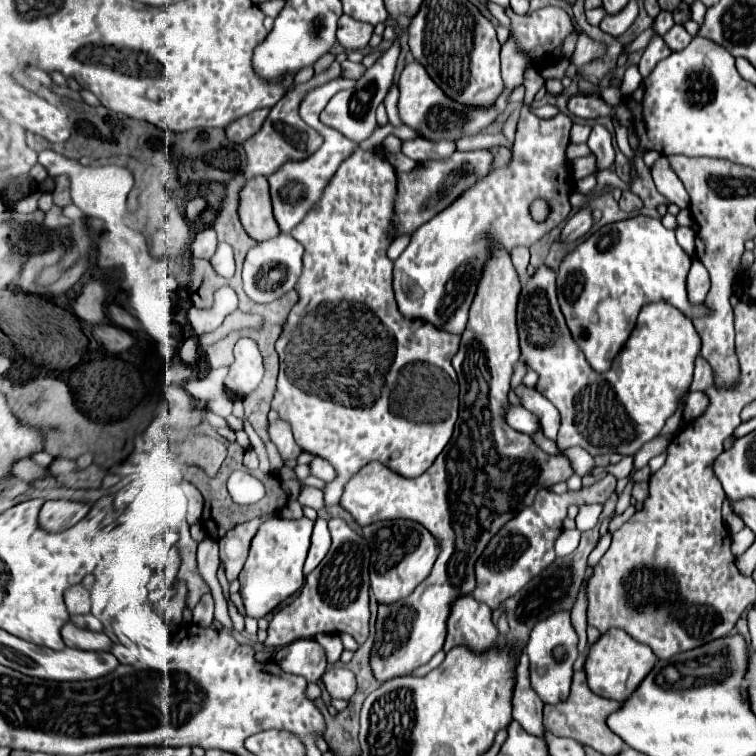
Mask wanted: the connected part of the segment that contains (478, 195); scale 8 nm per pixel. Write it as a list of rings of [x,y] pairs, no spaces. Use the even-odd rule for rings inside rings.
[[[522,107],[516,139],[512,145],[512,157],[506,167],[492,169],[488,175],[478,179],[474,187],[468,187],[446,211],[440,211],[434,219],[422,225],[414,235],[406,251],[394,263],[394,293],[400,311],[410,319],[424,319],[450,333],[462,333],[466,327],[470,303],[474,301],[482,271],[492,257],[492,247],[500,245],[508,253],[514,247],[532,247],[556,225],[560,225],[570,213],[570,163],[566,159],[566,147],[570,143],[572,121],[560,113],[552,119],[540,119],[530,109]],[[536,199],[544,199],[550,213],[544,221],[536,221],[530,207]]]

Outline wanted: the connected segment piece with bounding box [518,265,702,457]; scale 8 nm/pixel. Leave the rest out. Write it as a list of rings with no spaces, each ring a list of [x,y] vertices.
[[[540,265],[524,285],[518,303],[518,333],[520,333],[520,347],[522,357],[530,369],[534,369],[540,379],[536,389],[550,399],[562,415],[562,425],[558,431],[556,445],[558,449],[566,447],[582,447],[590,455],[636,455],[644,443],[658,437],[666,421],[676,413],[680,405],[680,397],[690,389],[692,373],[694,373],[694,359],[700,353],[700,335],[680,309],[672,307],[670,303],[650,303],[644,305],[638,323],[626,341],[620,355],[614,359],[612,369],[608,373],[596,373],[586,363],[582,351],[570,337],[570,331],[564,323],[564,315],[558,307],[556,299],[556,273],[546,265]]]

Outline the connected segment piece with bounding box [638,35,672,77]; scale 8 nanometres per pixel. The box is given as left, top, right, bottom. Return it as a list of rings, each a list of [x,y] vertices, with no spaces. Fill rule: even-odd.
[[[658,35],[652,37],[652,41],[650,41],[648,47],[644,49],[644,55],[642,55],[640,63],[638,63],[642,77],[646,77],[646,75],[654,69],[654,65],[656,65],[658,61],[666,59],[668,55],[672,55],[672,49],[662,41],[662,37],[658,37]]]

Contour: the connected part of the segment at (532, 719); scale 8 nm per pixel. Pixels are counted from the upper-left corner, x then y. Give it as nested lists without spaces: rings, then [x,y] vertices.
[[[522,655],[518,663],[518,683],[516,683],[514,699],[512,699],[512,719],[518,721],[524,727],[524,731],[544,739],[546,727],[542,723],[542,707],[544,703],[538,699],[538,695],[530,687],[528,657]]]

